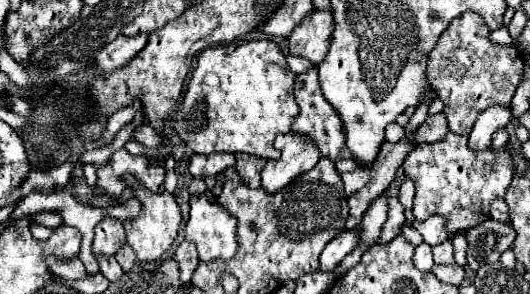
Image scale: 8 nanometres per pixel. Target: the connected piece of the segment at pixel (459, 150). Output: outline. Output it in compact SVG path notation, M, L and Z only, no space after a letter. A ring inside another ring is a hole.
M448 133L440 143L416 147L402 167L406 177L416 185L412 209L416 221L426 221L430 215L444 215L448 219L446 227L450 235L456 231L468 231L470 227L486 221L490 201L494 197L504 197L510 185L510 175L514 175L514 163L508 155L508 149L494 151L490 147L474 153L468 149L468 135L456 133Z

